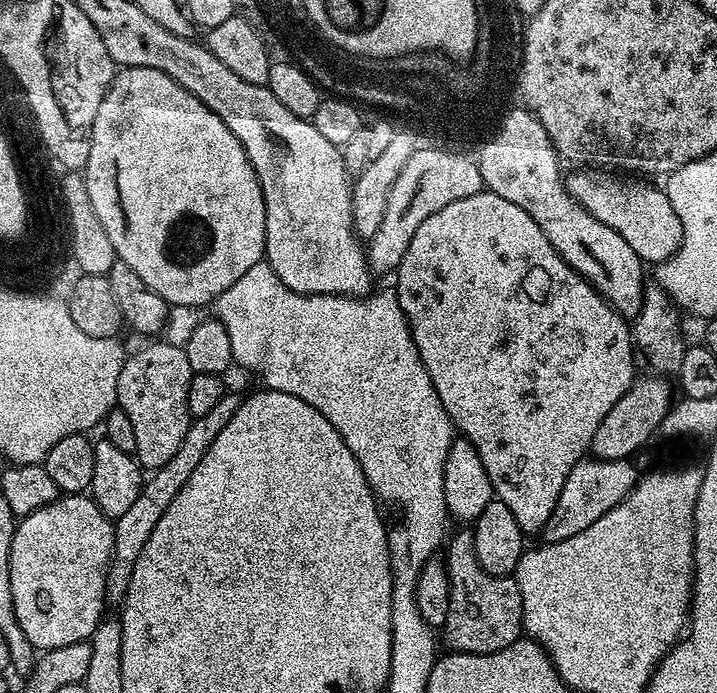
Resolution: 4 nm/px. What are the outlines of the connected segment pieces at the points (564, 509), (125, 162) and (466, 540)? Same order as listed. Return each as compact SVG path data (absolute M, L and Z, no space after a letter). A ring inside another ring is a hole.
M585 458L570 470L566 482L562 486L562 494L558 494L558 502L554 502L554 511L546 518L546 526L542 533L543 543L566 542L566 538L574 538L574 534L582 534L586 526L598 522L602 514L614 510L618 502L622 502L630 494L636 484L638 471L631 459L598 460Z
M120 68L112 85L108 88L106 98L102 98L102 106L98 108L98 118L94 118L92 141L90 142L90 158L82 170L86 194L90 194L90 206L94 206L94 214L98 214L98 222L102 222L102 230L110 234L110 242L114 242L114 250L119 263L130 266L154 294L158 294L168 305L181 304L187 308L199 309L200 304L211 305L223 292L230 290L250 266L261 263L265 259L264 239L266 238L266 202L262 198L262 190L258 182L258 174L254 174L254 166L250 166L250 158L230 134L230 126L214 114L190 90L178 86L174 78L162 74L162 70L149 68Z
M471 531L454 532L447 537L446 551L442 556L450 582L448 613L446 614L446 622L442 626L443 643L445 640L449 644L447 647L454 652L474 652L477 654L487 654L508 648L522 636L524 611L522 610L522 594L518 590L516 581L512 576L495 576L482 570L482 566L478 562L478 554L474 550L474 538Z

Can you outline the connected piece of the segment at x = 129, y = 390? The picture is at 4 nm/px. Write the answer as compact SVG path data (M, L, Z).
M159 342L145 343L131 353L118 374L116 402L134 425L136 440L135 457L144 470L155 470L170 462L174 450L186 438L190 423L186 406L186 390L190 390L190 378L194 375L183 347L178 344Z

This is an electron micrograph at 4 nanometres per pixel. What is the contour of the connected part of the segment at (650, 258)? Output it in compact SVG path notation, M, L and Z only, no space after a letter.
M591 166L572 170L569 176L567 173L566 183L568 193L590 214L594 214L598 222L622 234L622 238L626 238L634 254L638 254L645 265L658 265L678 250L682 242L682 222L678 222L678 214L674 214L674 206L670 206L670 198L663 187L655 188L652 185L655 183Z

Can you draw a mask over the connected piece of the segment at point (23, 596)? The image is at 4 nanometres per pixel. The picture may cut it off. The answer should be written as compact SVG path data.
M64 494L59 500L50 502L50 506L42 506L42 510L34 510L34 514L23 517L16 525L16 533L10 542L10 590L14 594L14 614L18 618L18 626L22 626L22 634L36 650L47 650L58 646L70 646L70 642L88 640L105 615L106 574L112 561L112 547L114 546L113 521L92 500L88 494Z

